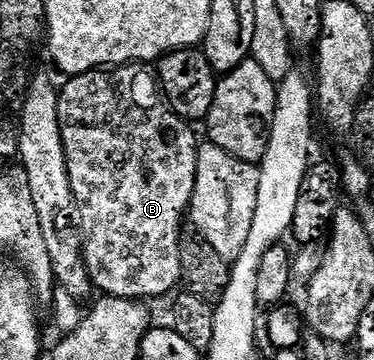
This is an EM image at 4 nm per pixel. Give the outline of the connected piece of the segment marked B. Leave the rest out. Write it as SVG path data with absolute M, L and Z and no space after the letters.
M117 65L111 69L101 69L98 71L88 71L85 75L73 75L67 80L68 84L65 87L59 88L58 94L60 97L60 128L62 129L62 145L66 149L66 169L68 170L68 176L70 177L70 189L72 190L72 196L76 202L76 214L78 216L78 226L80 228L80 236L84 239L84 260L86 261L86 269L90 273L90 281L93 288L97 292L104 295L113 295L119 299L135 299L137 301L149 301L148 299L160 299L163 295L171 296L173 292L177 290L178 284L181 282L180 278L180 244L182 242L182 234L180 230L183 229L184 223L186 227L186 216L189 214L192 205L192 194L194 193L194 181L196 180L196 149L198 146L198 138L191 126L185 120L179 119L172 108L168 106L160 89L157 76L148 72L149 68L144 65Z

